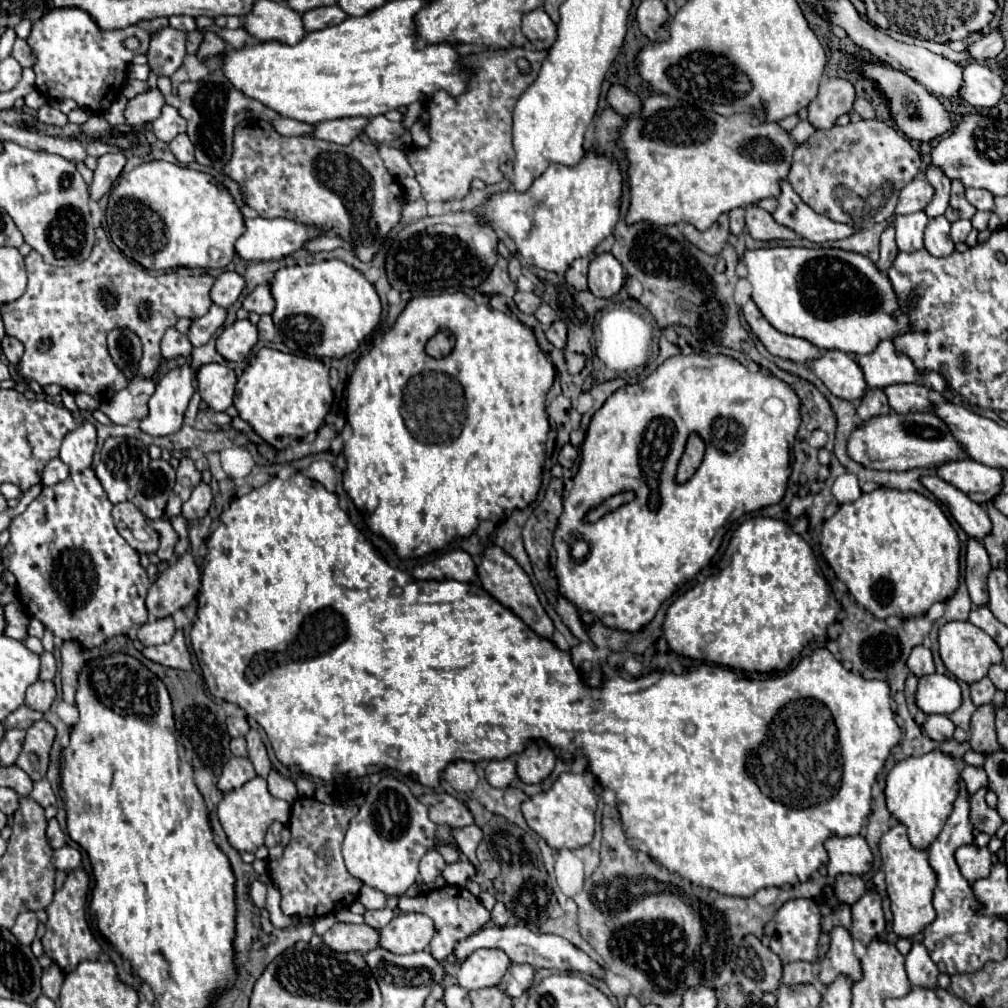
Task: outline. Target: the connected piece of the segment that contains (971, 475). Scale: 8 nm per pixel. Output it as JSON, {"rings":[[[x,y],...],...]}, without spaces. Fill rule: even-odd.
{"rings":[[[972,459],[942,463],[936,467],[936,475],[952,483],[960,491],[964,491],[972,501],[980,505],[996,497],[996,493],[1000,491],[1000,481],[1002,481],[1000,469],[980,465],[978,461],[972,461]]]}

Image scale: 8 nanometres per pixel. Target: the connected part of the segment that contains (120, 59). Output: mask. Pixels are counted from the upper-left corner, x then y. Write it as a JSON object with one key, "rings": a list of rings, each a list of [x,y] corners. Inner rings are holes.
{"rings":[[[52,9],[52,13],[46,13],[32,25],[32,33],[28,37],[28,45],[36,55],[36,89],[46,99],[74,99],[80,107],[92,113],[102,113],[110,109],[114,99],[120,95],[120,87],[126,83],[128,63],[134,55],[146,53],[148,43],[150,35],[138,25],[100,33],[88,13],[80,9]],[[128,37],[136,37],[140,41],[140,47],[124,47],[124,41]]]}

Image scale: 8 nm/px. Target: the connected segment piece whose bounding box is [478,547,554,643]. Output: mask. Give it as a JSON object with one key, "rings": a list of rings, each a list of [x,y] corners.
{"rings":[[[490,547],[486,549],[484,557],[482,557],[482,563],[478,567],[478,579],[480,579],[480,585],[482,589],[494,597],[502,607],[510,609],[514,615],[518,615],[534,633],[538,633],[540,637],[548,639],[554,643],[554,625],[550,621],[550,617],[546,615],[544,607],[540,605],[538,601],[538,595],[528,579],[528,575],[524,573],[524,569],[520,569],[520,565],[516,565],[516,561],[512,557],[508,557],[500,547]]]}

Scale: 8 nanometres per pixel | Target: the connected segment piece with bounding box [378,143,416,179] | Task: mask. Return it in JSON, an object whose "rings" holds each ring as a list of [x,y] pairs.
{"rings":[[[382,143],[382,145],[378,147],[378,151],[380,151],[380,157],[382,157],[382,161],[386,163],[386,169],[388,169],[388,173],[390,173],[392,177],[404,179],[404,177],[414,177],[414,175],[416,175],[414,169],[412,169],[410,163],[408,163],[404,151],[400,151],[400,149],[396,149],[396,147],[390,147],[390,145],[386,145],[386,143]]]}

